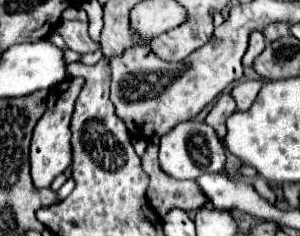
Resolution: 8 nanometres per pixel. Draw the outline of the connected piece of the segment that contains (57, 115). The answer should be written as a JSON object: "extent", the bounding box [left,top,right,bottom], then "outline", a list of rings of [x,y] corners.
{"extent":[30,78,82,188],"outline":[[[66,78],[64,82],[54,86],[48,94],[48,108],[34,128],[32,146],[30,146],[32,180],[34,180],[36,188],[48,188],[50,182],[70,166],[70,154],[72,154],[72,150],[70,150],[70,116],[72,116],[74,102],[76,102],[80,88],[82,88],[80,78]]]}

